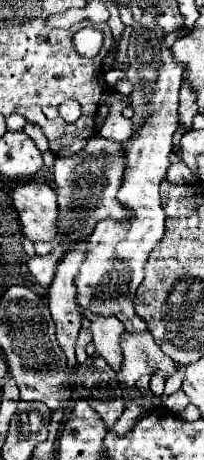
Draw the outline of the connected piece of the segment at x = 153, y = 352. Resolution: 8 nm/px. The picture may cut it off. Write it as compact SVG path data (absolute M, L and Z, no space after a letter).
M122 334L122 354L124 362L120 368L120 386L126 390L126 394L132 394L130 390L138 390L136 382L144 374L159 374L165 381L171 376L163 373L163 370L174 370L174 362L158 348L154 338L146 334Z

